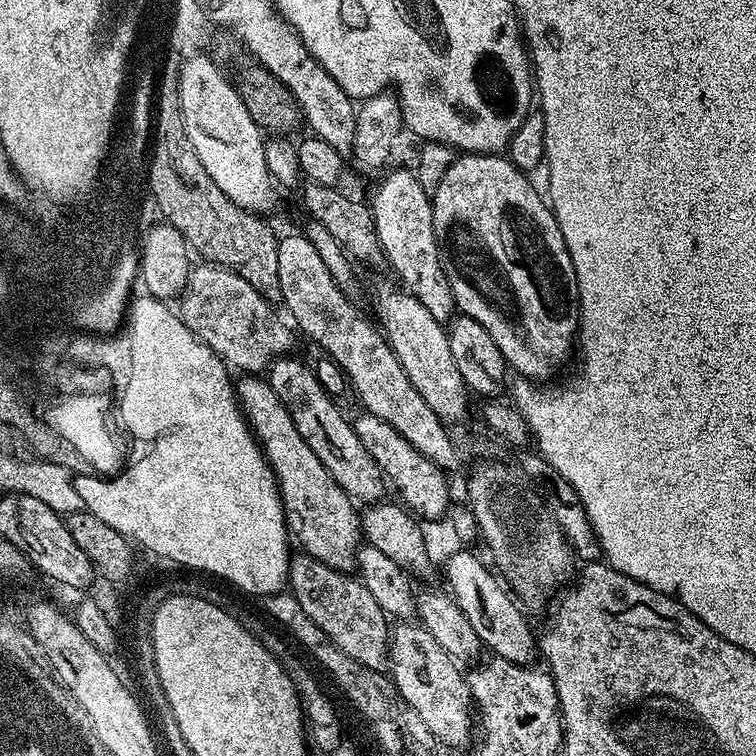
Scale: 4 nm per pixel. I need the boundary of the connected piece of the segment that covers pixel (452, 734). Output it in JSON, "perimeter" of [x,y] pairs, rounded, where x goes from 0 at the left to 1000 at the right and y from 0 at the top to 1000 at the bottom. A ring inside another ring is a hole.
{"perimeter":[[[529,823],[517,832],[513,853],[517,901],[528,925],[550,940],[552,950],[566,962],[569,972],[578,974],[593,989],[614,989],[619,978],[627,974],[627,952],[622,946],[627,927],[615,890],[608,890],[610,880],[569,844],[565,833],[542,827]]]}

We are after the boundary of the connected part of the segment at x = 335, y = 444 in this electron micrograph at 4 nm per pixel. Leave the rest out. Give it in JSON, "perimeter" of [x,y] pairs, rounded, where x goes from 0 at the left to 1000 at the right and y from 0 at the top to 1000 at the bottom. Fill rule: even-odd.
{"perimeter":[[[386,468],[372,471],[354,483],[354,508],[362,521],[368,521],[373,537],[378,537],[384,553],[389,553],[389,563],[394,563],[394,574],[399,574],[405,590],[410,590],[410,595],[421,601],[421,611],[437,622],[437,632],[442,632],[442,638],[447,638],[447,643],[452,643],[452,648],[467,663],[481,669],[499,665],[509,655],[508,640],[511,646],[511,635],[503,619],[495,606],[489,606],[484,590],[479,590],[474,574],[468,574],[464,554],[450,546],[444,536],[448,533],[434,522],[426,505],[421,505],[415,489],[401,475],[390,476],[389,472]]]}

